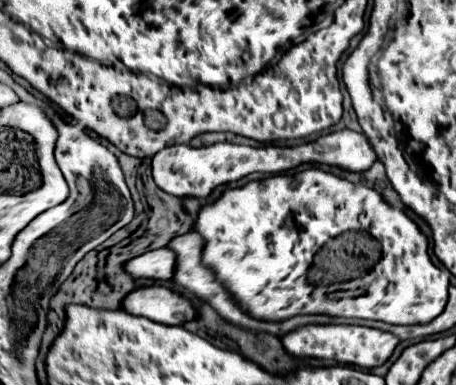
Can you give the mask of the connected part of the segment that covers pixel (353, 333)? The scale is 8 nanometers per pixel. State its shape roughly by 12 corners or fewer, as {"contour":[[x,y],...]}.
{"contour":[[343,324],[297,328],[289,356],[381,366],[391,332]]}

